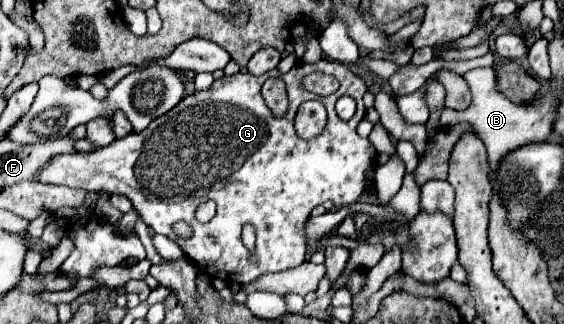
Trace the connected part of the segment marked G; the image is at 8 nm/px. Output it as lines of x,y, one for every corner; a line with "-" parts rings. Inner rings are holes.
321,59
313,65
295,63
295,67
285,75
281,75
277,69
267,71
259,77
249,73
235,73
231,77
217,79
207,91
199,91
185,97
181,103
177,103
177,107
173,107
159,119
153,119
153,123
149,123
149,127
141,133
129,133
121,139
115,139
111,145
89,153
75,151
69,155
55,155
37,173
37,181
51,185
65,185
93,193
105,191
109,195
113,193
125,195
133,203
141,219
153,229
153,233
161,233
171,241
175,241
183,249
183,253
197,267
201,267
203,273
207,273
209,277
221,277
227,283
247,285
263,273
293,269
305,261
303,225
309,219
313,207
325,201
335,201
337,205
351,205
365,191
367,171
375,163
377,155
373,143
357,135
357,125
365,117
365,107
363,107
365,91
367,91
365,83
347,65
329,59
-
313,71
335,75
337,81
341,81
341,87
329,97
305,91
301,87
301,79
-
269,77
283,77
283,81
287,83
289,111
285,117
279,119
271,113
271,109
265,105
265,99
261,97
261,85
-
343,95
349,95
357,101
357,113
349,121
339,119
335,113
335,101
-
307,99
319,99
329,113
325,129
315,139
299,139
299,135
295,133
295,113
299,105
-
205,197
217,203
217,215
209,223
199,223
195,221
195,211
199,203
209,201
-
179,219
187,221
193,227
193,237
179,239
171,231
171,225
-
243,225
253,225
255,229
257,237
255,253
249,253
241,243

